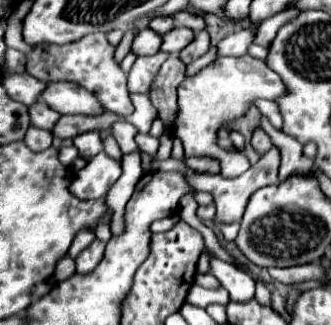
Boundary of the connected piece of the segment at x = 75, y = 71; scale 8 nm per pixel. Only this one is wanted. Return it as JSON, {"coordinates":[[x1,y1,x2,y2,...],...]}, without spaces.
{"coordinates":[[86,35,78,43,70,43,66,47,54,47,54,45,42,45,36,47,32,53,28,53,28,73,54,73,54,75,34,75,42,81,74,81,82,83,82,87,90,87,98,99,102,99,102,107,106,111,112,111,116,115,128,117,134,107,130,101,130,93,126,87,126,73,120,69,120,63,114,59,116,47,108,43,106,35]]}

